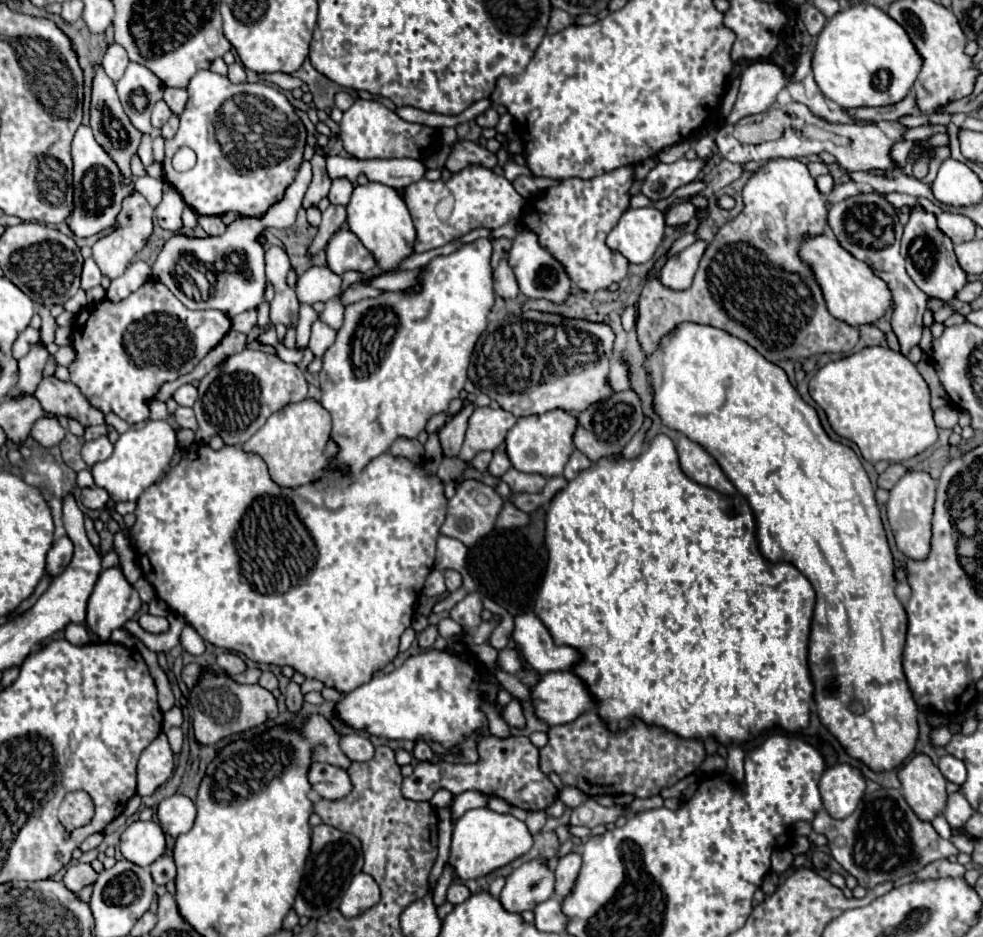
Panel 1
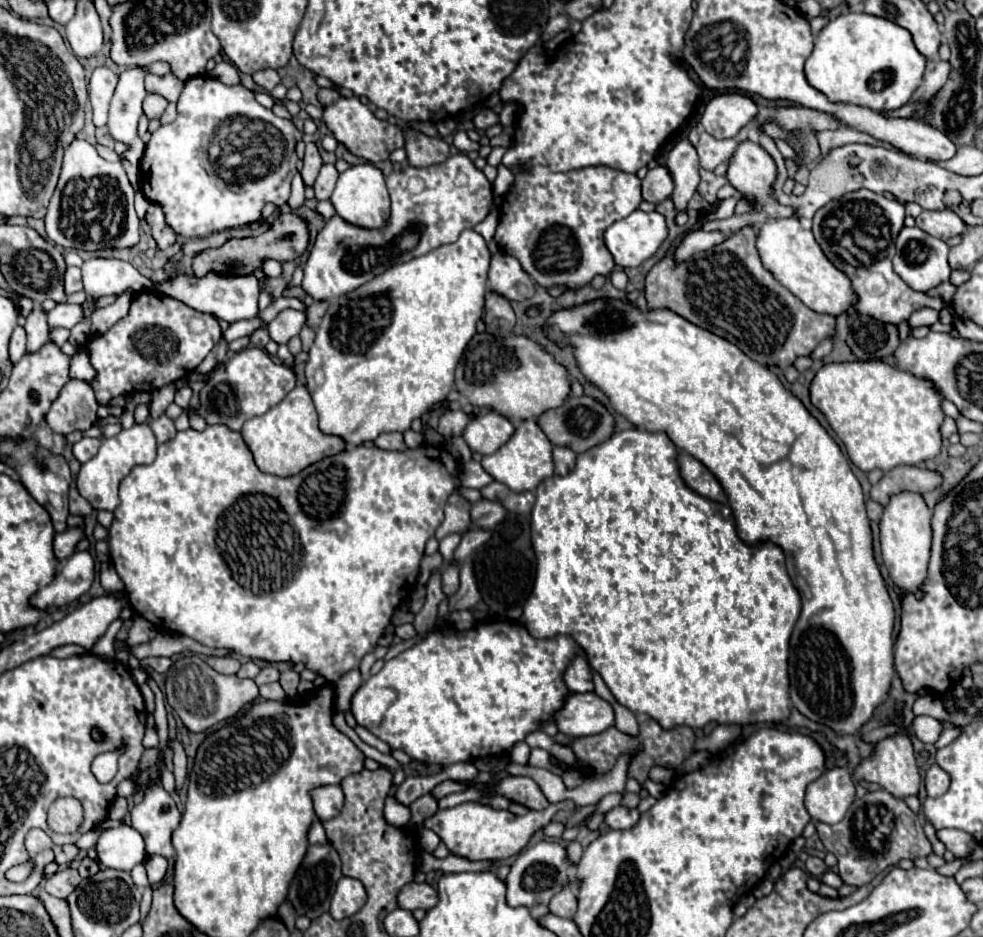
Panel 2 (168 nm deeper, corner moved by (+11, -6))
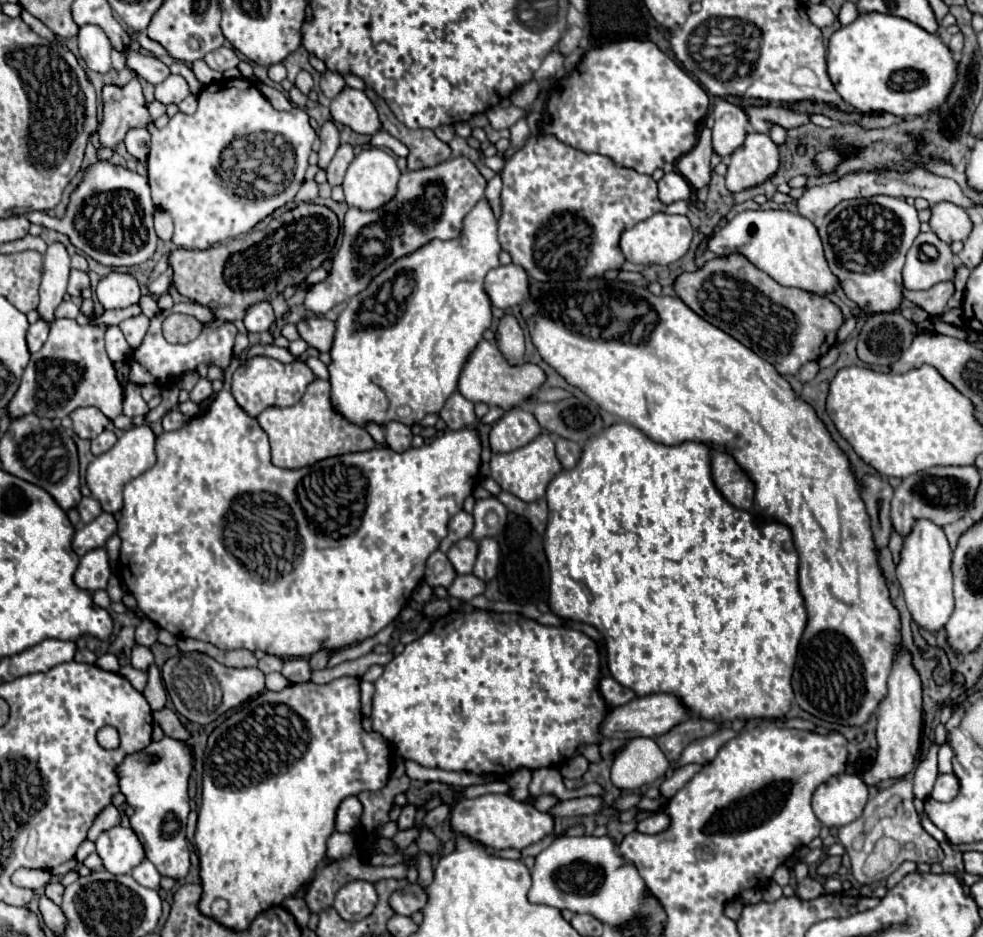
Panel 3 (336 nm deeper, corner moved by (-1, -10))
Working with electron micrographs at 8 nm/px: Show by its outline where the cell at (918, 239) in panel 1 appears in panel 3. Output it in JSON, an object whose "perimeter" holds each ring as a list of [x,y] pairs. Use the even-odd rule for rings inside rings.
{"perimeter":[[[925,232],[919,234],[913,242],[913,246],[907,252],[907,262],[903,268],[903,284],[907,290],[929,290],[931,286],[953,280],[955,276],[955,264],[953,264],[953,252],[951,246],[943,240],[935,238],[935,234]],[[931,244],[937,248],[939,256],[933,260],[923,254],[921,246]]]}

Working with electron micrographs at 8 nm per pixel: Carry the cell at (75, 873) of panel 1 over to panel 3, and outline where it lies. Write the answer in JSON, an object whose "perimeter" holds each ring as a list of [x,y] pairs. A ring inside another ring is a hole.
{"perimeter":[[[49,882],[47,888],[45,888],[45,896],[51,898],[55,904],[61,904],[61,900],[63,900],[63,890],[65,890],[65,886],[63,886],[61,882]]]}

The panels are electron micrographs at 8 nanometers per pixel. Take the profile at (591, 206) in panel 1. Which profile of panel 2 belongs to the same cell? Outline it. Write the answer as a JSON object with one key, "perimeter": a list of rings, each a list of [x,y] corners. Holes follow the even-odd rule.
{"perimeter":[[[511,166],[513,184],[505,192],[495,232],[505,254],[517,258],[523,270],[543,288],[567,284],[581,288],[593,276],[609,276],[615,260],[603,242],[603,232],[617,220],[627,218],[641,204],[641,180],[607,166],[559,172],[549,166]]]}

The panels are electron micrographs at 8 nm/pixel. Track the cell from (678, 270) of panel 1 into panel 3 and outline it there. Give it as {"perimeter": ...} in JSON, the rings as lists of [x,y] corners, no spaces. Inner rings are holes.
{"perimeter":[[[745,210],[727,222],[717,234],[713,234],[707,248],[717,256],[741,252],[779,284],[807,290],[815,296],[827,296],[839,288],[839,278],[831,274],[831,268],[823,258],[823,246],[815,224],[795,212]]]}

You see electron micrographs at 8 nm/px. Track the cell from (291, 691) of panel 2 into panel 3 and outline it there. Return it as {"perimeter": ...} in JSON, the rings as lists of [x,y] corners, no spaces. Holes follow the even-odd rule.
{"perimeter":[[[321,650],[321,652],[317,652],[317,654],[313,654],[307,662],[311,664],[311,670],[323,670],[325,666],[327,666],[327,658],[329,658],[329,654],[331,652],[327,652],[327,650]]]}

